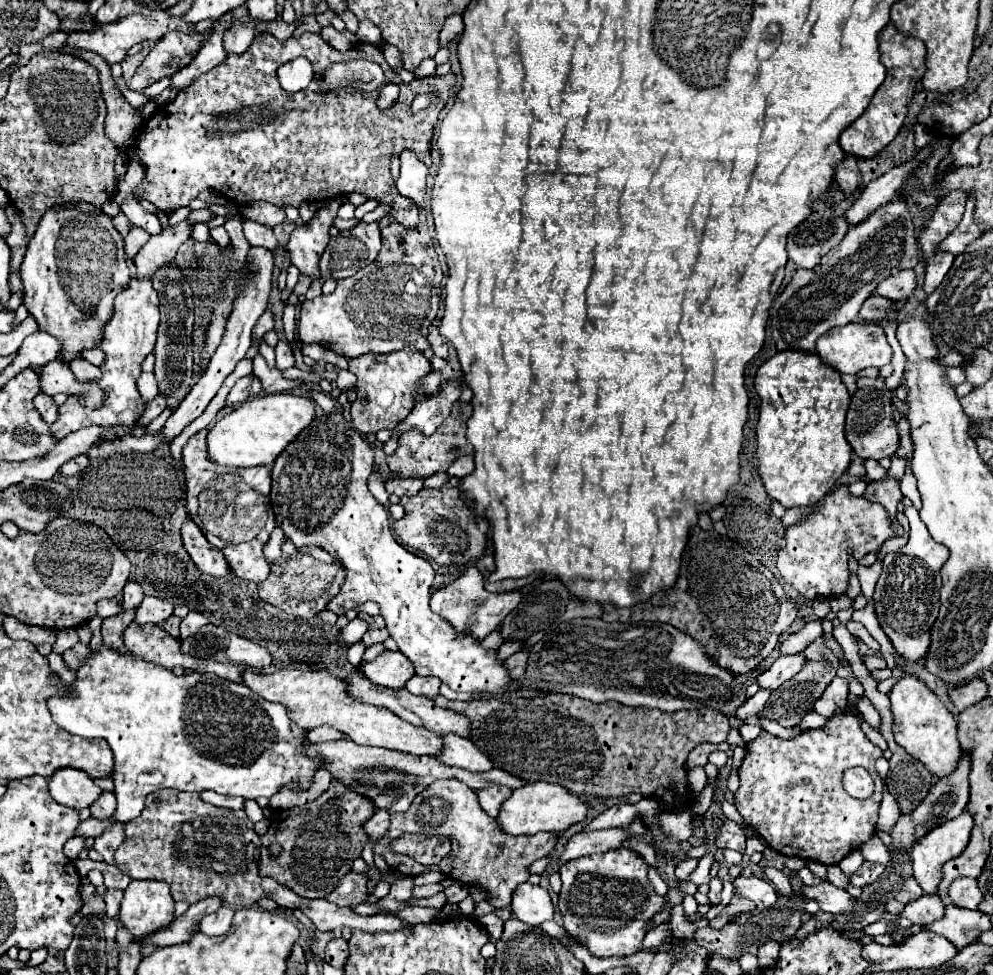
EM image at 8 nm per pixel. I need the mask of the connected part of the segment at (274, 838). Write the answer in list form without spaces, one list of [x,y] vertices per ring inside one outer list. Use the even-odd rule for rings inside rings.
[[[333,778],[329,790],[325,790],[315,802],[309,802],[303,808],[295,806],[277,812],[277,828],[269,828],[261,838],[261,876],[275,878],[303,898],[325,898],[351,870],[353,860],[361,856],[365,844],[369,842],[369,834],[363,824],[373,814],[375,804],[369,798],[355,794],[349,786]],[[275,842],[281,844],[279,856],[269,852],[269,846]]]

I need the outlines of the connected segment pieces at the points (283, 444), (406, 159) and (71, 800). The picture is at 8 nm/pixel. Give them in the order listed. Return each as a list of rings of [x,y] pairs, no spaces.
[[[267,394],[255,396],[225,414],[207,434],[209,458],[223,466],[271,466],[275,458],[303,432],[315,418],[315,402],[305,396],[293,394]]]
[[[403,150],[401,156],[401,170],[403,170],[403,180],[405,184],[425,184],[427,182],[427,176],[429,176],[429,170],[423,162],[417,160],[417,156],[411,152],[411,150]]]
[[[63,768],[49,778],[49,792],[55,802],[81,810],[99,798],[101,788],[97,788],[93,778],[87,778],[83,770]]]

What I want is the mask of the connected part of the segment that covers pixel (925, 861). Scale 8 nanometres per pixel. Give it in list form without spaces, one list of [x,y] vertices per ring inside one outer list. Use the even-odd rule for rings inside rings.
[[[963,812],[959,818],[947,820],[947,822],[943,822],[943,826],[931,828],[923,838],[919,838],[919,842],[915,842],[915,846],[911,846],[909,854],[913,860],[913,876],[925,894],[935,894],[937,884],[941,882],[941,866],[945,862],[949,862],[951,858],[957,858],[967,848],[967,842],[971,840],[973,824],[975,824],[975,820],[967,812]]]

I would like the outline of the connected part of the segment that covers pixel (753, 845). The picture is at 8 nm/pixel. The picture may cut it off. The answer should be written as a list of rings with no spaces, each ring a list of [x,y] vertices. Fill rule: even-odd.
[[[753,836],[747,839],[745,854],[751,856],[755,852],[762,853],[766,847],[767,845],[764,840],[758,836]]]

